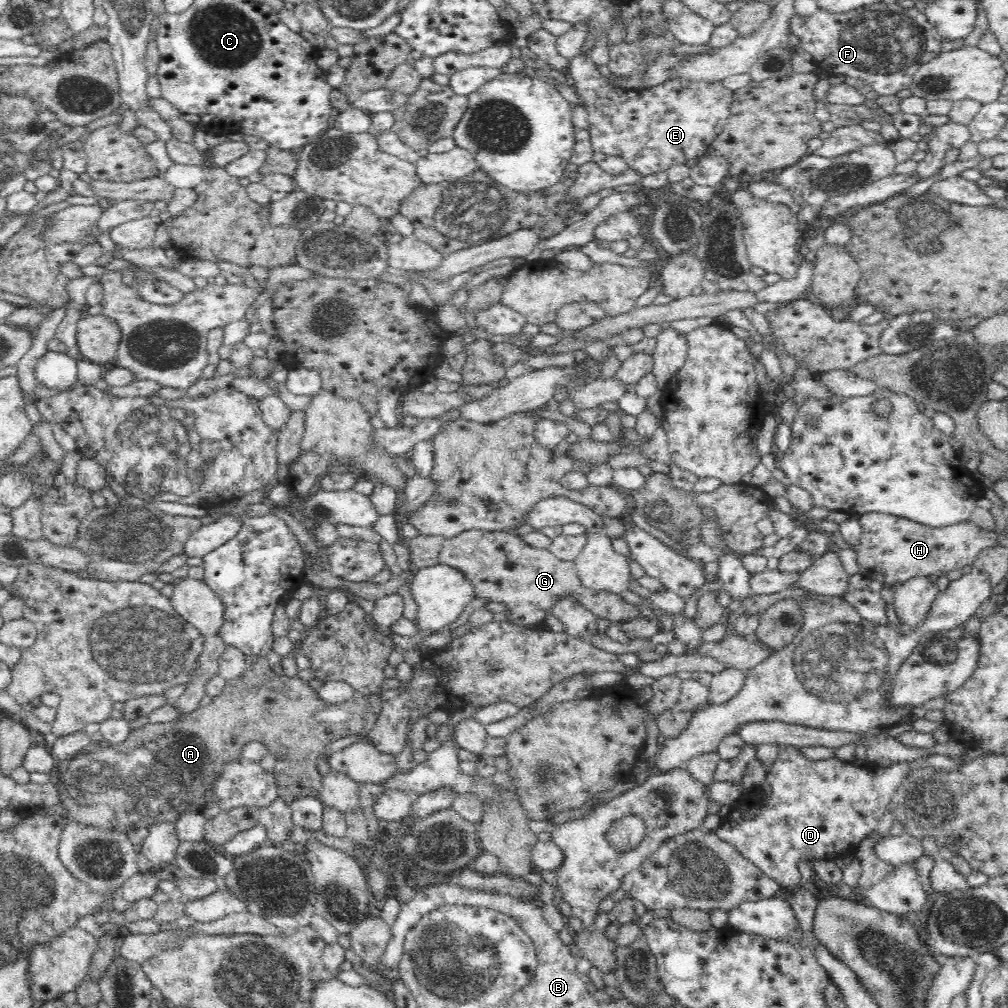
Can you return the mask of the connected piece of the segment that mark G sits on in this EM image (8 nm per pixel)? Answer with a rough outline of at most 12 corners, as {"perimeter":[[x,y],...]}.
{"perimeter":[[465,530],[437,561],[531,628],[562,598],[606,624],[640,615],[573,560],[513,532]]}

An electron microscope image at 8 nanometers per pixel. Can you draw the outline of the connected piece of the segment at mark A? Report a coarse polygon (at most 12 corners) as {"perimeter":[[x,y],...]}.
{"perimeter":[[246,655],[208,706],[92,743],[50,780],[124,833],[202,811],[255,741],[279,798],[317,796],[328,744],[382,700],[329,704]]}

